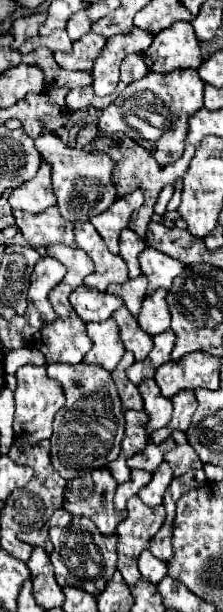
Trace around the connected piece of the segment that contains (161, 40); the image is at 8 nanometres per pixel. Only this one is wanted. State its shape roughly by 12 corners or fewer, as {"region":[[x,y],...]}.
{"region":[[191,23],[153,37],[145,65],[157,73],[203,63]]}

